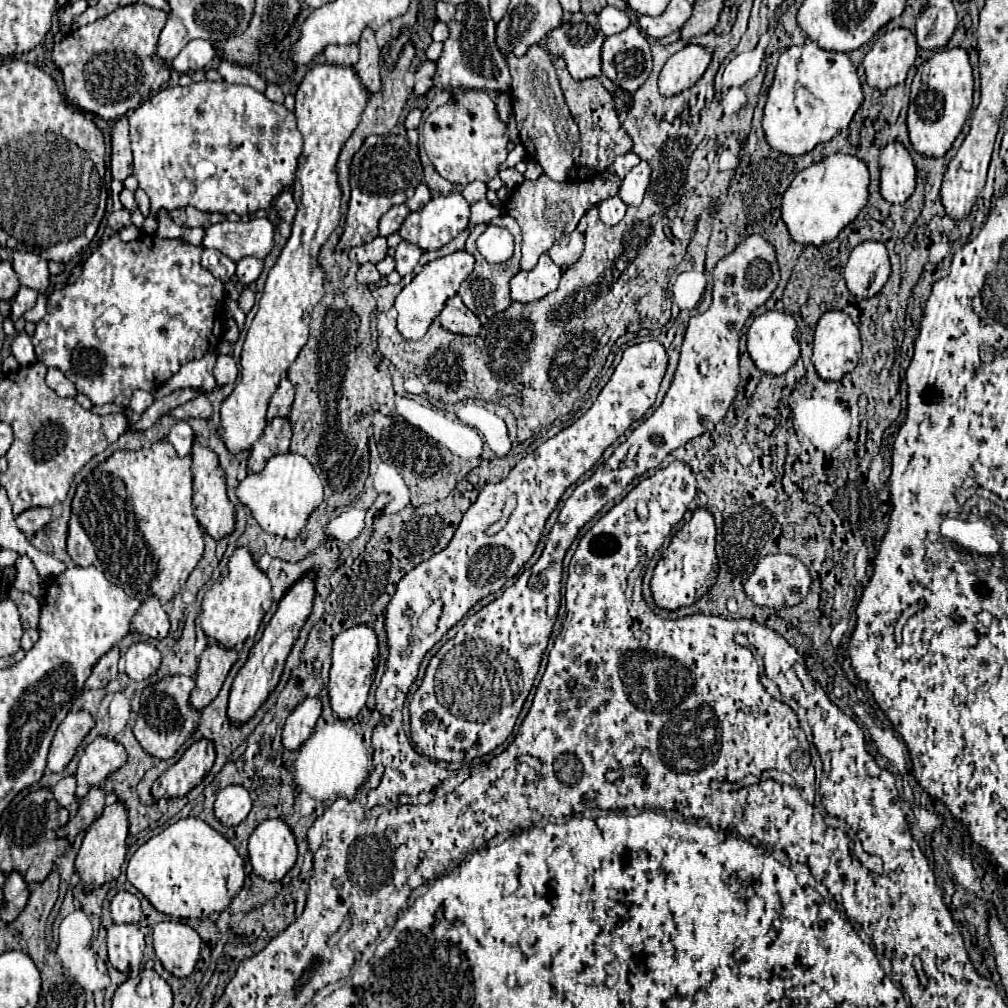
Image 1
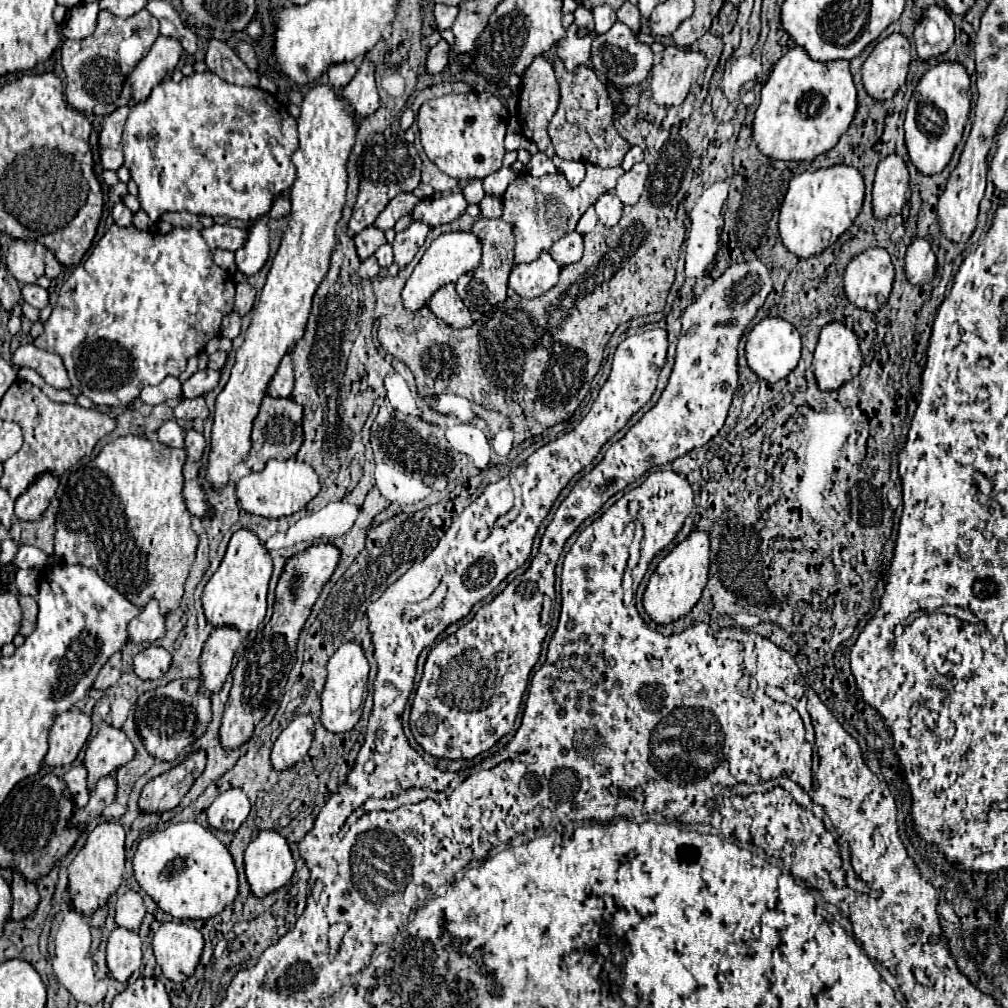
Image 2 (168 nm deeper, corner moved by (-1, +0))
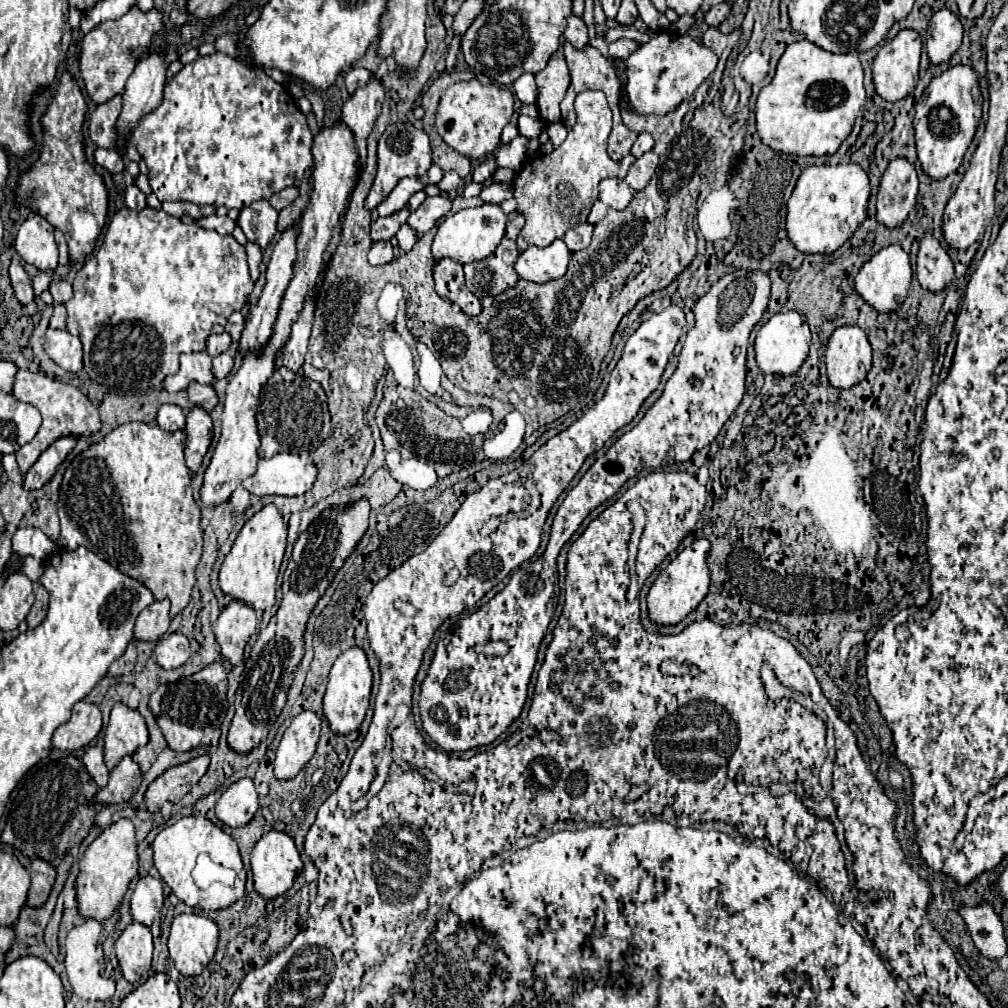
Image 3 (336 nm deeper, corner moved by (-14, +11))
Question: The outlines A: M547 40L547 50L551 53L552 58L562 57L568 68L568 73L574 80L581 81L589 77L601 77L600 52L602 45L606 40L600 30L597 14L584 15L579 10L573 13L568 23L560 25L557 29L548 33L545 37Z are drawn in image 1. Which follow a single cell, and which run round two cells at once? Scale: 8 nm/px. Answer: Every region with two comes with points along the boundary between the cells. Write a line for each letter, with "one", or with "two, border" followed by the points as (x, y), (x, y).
A: one

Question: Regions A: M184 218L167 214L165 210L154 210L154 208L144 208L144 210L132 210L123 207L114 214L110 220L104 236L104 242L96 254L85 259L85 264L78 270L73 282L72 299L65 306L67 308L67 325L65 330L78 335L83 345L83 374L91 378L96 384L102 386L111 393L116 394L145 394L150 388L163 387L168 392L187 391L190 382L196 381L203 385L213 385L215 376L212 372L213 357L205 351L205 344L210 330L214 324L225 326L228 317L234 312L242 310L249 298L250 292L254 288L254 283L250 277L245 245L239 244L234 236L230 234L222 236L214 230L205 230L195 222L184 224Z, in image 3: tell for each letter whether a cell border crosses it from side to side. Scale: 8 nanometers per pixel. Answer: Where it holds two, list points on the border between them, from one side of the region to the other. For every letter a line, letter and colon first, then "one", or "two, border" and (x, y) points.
A: two, border (204, 351), (183, 352), (178, 357), (178, 367), (162, 382), (161, 386)

